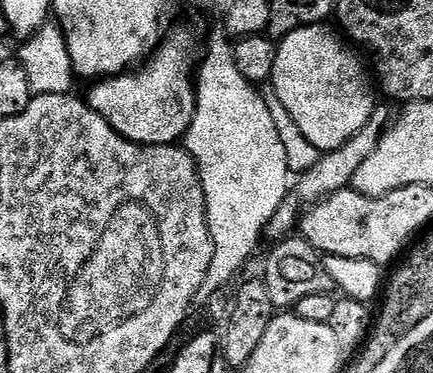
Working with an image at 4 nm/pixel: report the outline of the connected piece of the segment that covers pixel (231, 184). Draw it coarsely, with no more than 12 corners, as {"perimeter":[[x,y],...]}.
{"perimeter":[[224,31],[183,147],[215,246],[200,305],[242,275],[290,190],[287,150]]}

